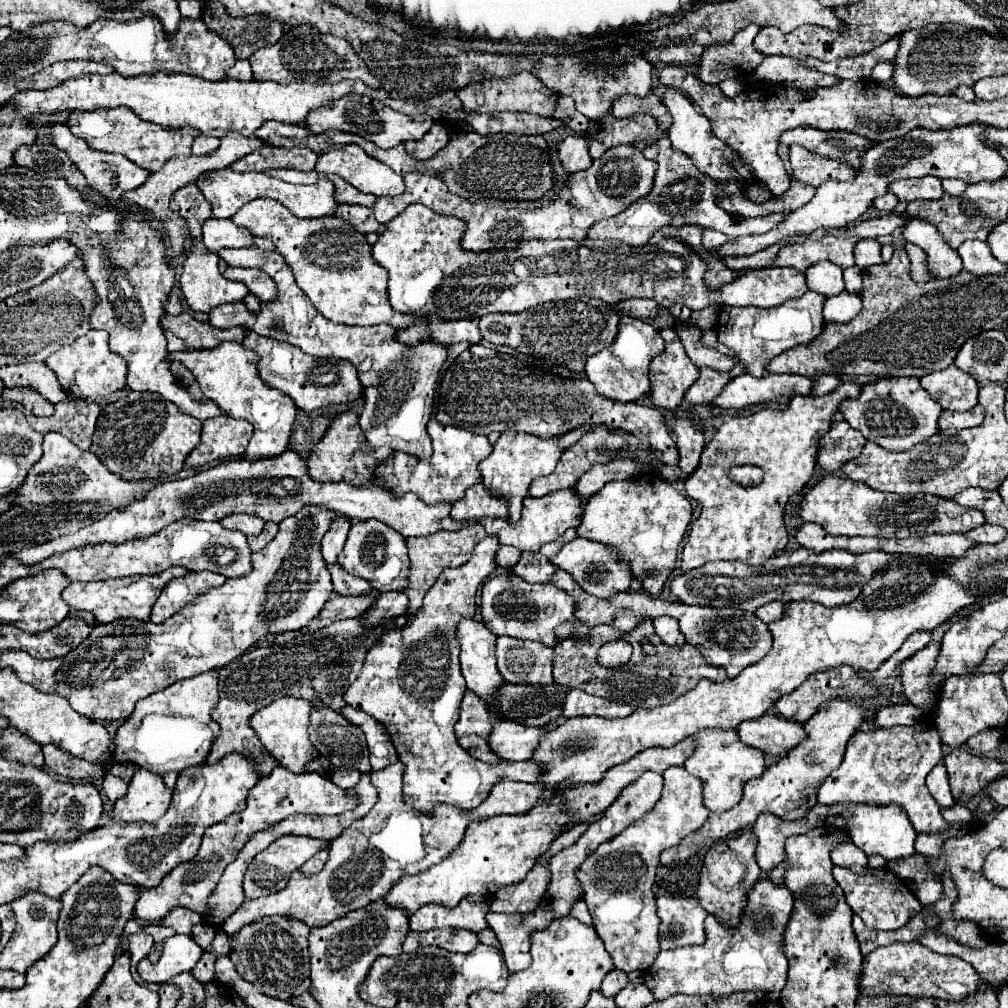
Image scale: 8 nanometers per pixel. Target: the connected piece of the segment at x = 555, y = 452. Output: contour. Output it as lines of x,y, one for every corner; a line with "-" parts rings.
504,430
494,444
494,452
478,464
482,482
484,486
494,494
494,496
506,496
510,502
510,522
518,522
520,510
522,510
522,500
528,494
530,482
538,476
548,476
554,472
558,460
562,456
562,450
558,448
558,438
552,440
540,440
532,434
524,432
512,432

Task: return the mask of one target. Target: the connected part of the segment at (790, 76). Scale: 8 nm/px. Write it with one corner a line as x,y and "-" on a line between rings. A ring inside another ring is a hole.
770,56
764,58
762,64
756,68
756,78
762,78
764,82
770,84
786,84
786,86
832,86
838,84
840,80
822,74
814,68
804,66
796,58
786,58
786,56

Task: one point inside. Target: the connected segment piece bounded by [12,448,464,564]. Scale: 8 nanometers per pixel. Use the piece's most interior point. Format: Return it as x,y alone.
271,488

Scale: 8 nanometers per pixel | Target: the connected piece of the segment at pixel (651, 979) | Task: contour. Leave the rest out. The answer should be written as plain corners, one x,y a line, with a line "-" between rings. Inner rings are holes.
760,880
756,886
748,892
748,904
744,908
740,926
734,930
724,928
716,916
706,918
706,942
702,946
684,946
676,950
662,950
656,958
656,962
644,972
644,984
654,994
656,1000
666,1000
674,994
696,994
696,996
730,996
734,992
750,990
758,994
760,1000
766,1002
778,1002
780,992
786,984
786,972
788,972
788,960
782,952
782,930
788,924
790,912
792,912
792,894
786,886
774,886
770,880

